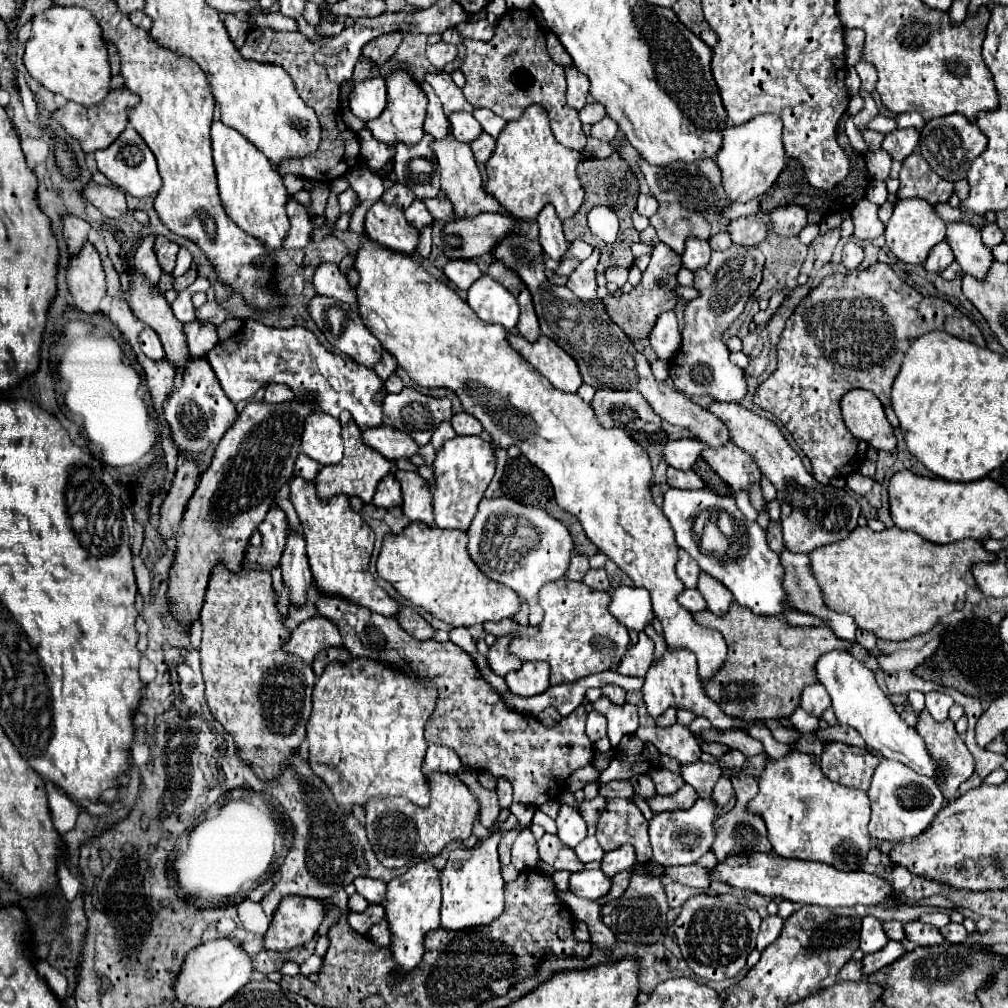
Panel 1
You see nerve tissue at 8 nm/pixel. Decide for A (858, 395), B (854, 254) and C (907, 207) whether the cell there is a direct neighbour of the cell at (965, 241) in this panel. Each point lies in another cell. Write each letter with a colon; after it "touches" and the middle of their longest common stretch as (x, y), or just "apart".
A: apart
B: apart
C: touches (945, 231)

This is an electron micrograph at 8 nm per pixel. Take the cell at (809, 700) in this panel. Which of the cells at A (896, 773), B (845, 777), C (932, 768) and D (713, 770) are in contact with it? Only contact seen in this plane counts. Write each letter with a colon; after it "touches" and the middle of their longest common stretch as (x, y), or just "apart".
A: apart
B: apart
C: touches (826, 691)
D: apart

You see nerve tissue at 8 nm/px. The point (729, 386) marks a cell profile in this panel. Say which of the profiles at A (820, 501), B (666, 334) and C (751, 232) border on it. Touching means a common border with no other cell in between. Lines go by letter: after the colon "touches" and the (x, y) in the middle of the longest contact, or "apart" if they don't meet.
A: touches (728, 402)
B: touches (681, 340)
C: touches (744, 245)

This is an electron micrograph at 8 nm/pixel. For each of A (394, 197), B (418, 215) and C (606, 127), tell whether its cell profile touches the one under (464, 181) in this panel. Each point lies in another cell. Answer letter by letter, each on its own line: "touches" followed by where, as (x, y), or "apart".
A: apart
B: apart
C: apart

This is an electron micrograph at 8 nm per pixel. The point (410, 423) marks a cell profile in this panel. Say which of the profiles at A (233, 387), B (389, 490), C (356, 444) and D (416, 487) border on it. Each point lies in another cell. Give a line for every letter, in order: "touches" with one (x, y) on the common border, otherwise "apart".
A: touches (381, 413)
B: apart
C: apart
D: apart

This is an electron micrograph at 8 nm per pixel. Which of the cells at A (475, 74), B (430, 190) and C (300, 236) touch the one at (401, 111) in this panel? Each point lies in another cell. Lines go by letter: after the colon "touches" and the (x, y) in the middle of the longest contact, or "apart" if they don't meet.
A: apart
B: touches (410, 144)
C: apart

